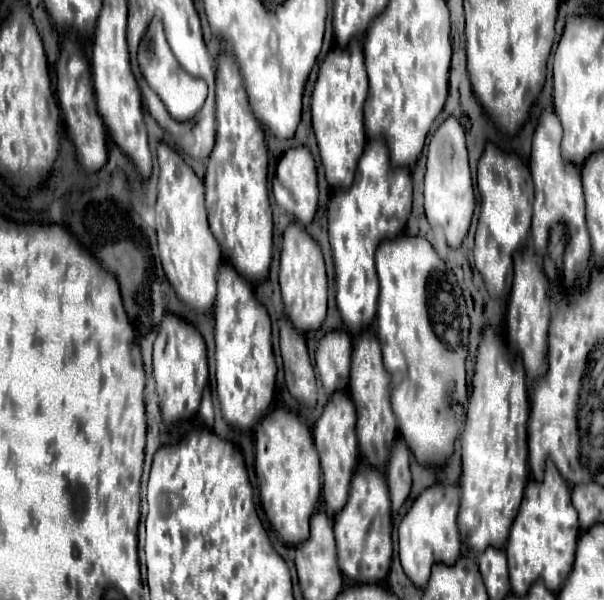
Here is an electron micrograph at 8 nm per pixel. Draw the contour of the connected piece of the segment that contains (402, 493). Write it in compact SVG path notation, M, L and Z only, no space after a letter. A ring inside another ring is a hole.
M402 439L396 441L396 447L392 451L390 457L390 465L388 465L388 489L390 489L390 499L392 499L392 511L398 513L402 509L402 505L406 503L410 489L412 489L412 479L410 479L410 467L408 467L408 447Z

